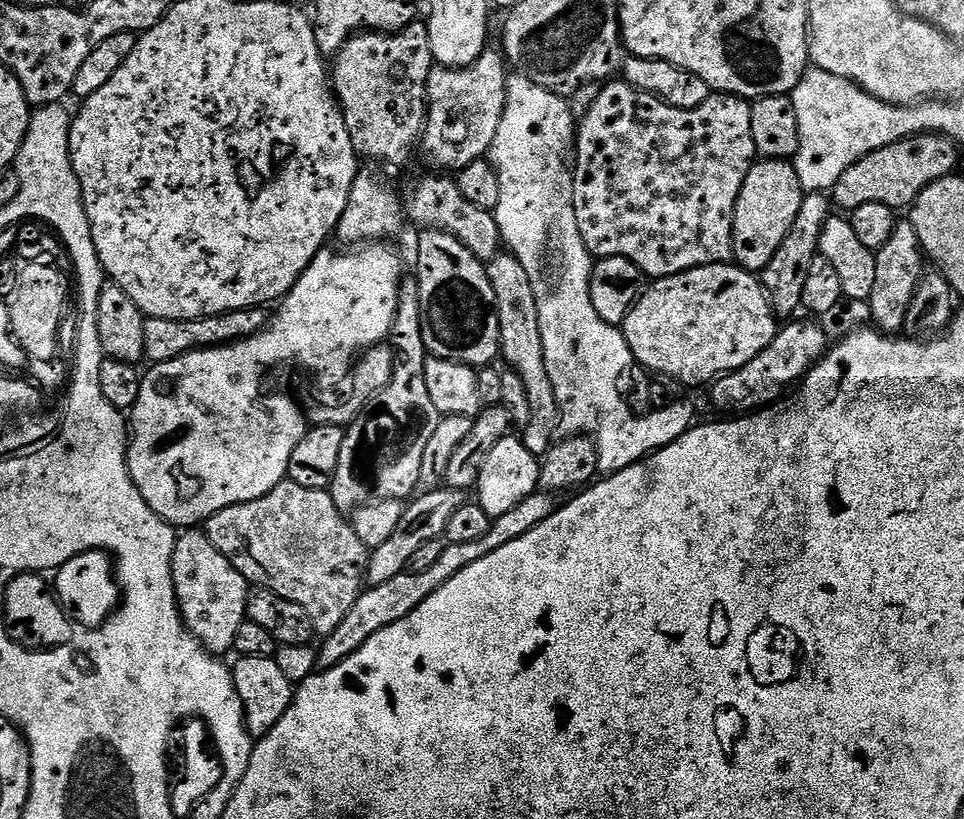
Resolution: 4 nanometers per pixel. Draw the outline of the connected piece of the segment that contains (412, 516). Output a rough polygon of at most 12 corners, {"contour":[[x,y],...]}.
{"contour":[[447,486],[421,491],[390,542],[371,549],[367,583],[407,572],[425,542],[443,537],[466,503]]}

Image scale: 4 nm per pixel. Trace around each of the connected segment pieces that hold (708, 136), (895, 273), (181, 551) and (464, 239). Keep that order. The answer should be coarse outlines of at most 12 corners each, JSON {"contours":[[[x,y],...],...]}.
{"contours":[[[623,82],[578,120],[594,258],[661,280],[733,259],[752,105]],[[911,219],[877,249],[871,323],[904,327],[926,262]],[[193,526],[177,535],[180,617],[217,658],[236,647],[250,585]],[[451,175],[422,177],[407,219],[466,250],[499,253],[495,215],[466,202]]]}

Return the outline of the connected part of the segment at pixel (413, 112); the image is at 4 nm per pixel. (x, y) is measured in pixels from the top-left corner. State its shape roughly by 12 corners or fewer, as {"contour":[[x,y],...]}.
{"contour":[[428,26],[365,30],[330,83],[361,157],[400,168],[428,122]]}

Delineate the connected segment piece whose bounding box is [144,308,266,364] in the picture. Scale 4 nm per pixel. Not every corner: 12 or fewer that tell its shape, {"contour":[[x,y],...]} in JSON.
{"contour":[[260,308],[193,320],[147,317],[144,360],[243,340]]}

